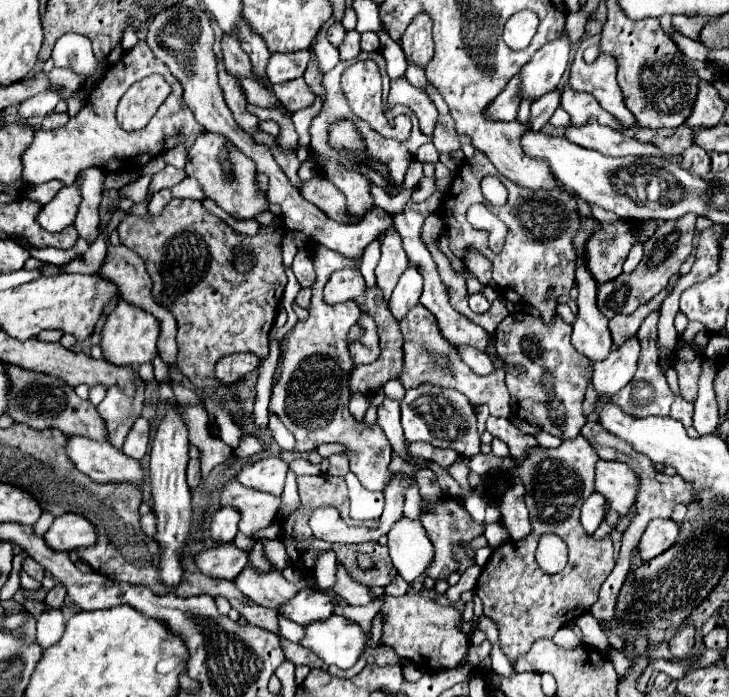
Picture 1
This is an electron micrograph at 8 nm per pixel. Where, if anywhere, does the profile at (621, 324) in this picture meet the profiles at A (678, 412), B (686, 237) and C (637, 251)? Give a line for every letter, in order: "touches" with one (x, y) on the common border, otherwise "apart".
A: apart
B: touches (639, 307)
C: apart

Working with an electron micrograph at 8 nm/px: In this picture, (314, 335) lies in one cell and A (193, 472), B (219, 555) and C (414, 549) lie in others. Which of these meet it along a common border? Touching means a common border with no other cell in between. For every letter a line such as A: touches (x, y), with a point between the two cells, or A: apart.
A: apart
B: apart
C: touches (393, 523)

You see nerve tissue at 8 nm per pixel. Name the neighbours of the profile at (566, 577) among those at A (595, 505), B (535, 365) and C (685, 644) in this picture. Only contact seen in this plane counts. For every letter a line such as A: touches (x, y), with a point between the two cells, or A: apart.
A: touches (579, 516)
B: touches (572, 438)
C: apart

